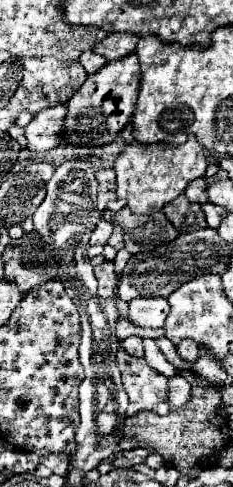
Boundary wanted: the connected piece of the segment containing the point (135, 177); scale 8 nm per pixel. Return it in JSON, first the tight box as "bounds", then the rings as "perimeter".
{"bounds":[115,135,209,213],"perimeter":[[[189,135],[189,139],[183,145],[171,145],[171,143],[131,143],[127,145],[119,157],[115,159],[115,173],[117,173],[117,197],[127,199],[127,205],[133,213],[155,213],[161,211],[163,205],[177,199],[189,181],[203,177],[209,161],[205,157],[203,145]]]}

